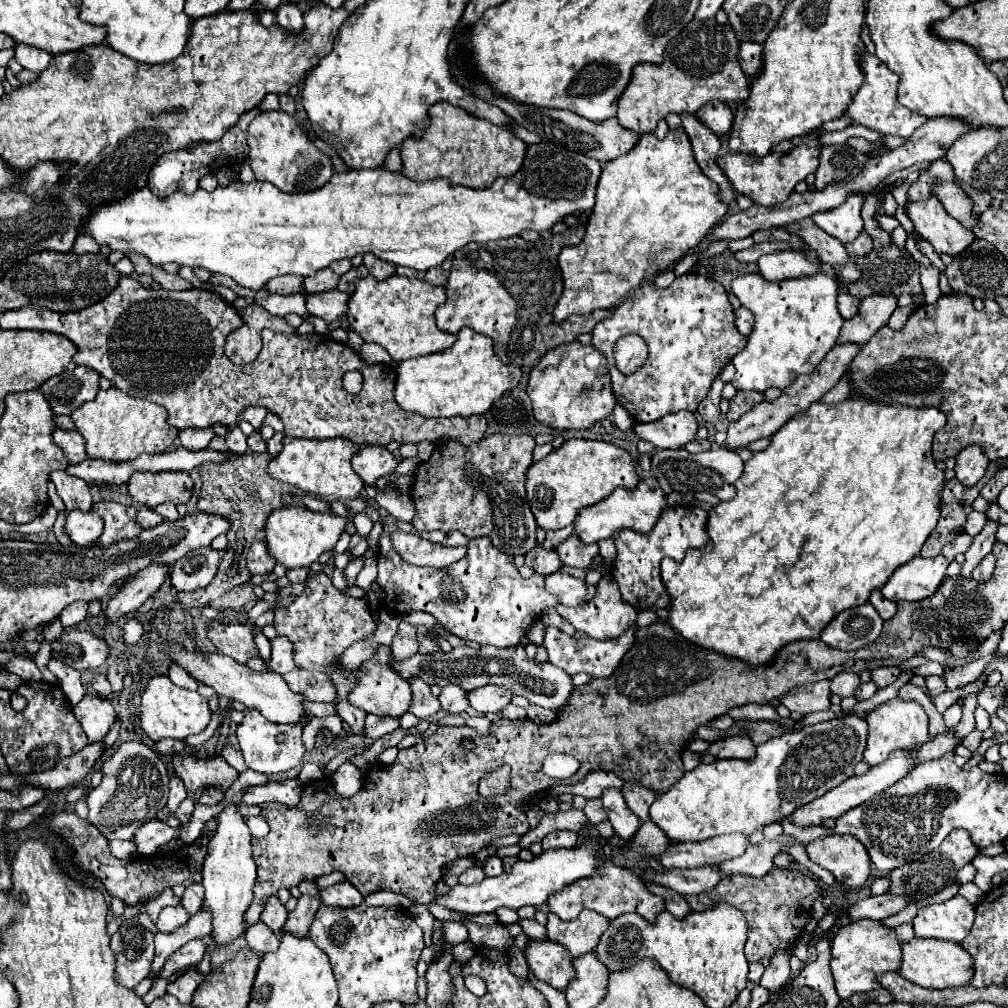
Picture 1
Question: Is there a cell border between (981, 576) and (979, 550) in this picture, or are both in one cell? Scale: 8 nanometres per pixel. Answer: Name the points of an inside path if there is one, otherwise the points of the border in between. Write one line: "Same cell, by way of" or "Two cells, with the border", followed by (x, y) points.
Two cells, with the border (972, 579), (973, 570), (977, 568), (977, 566), (981, 563), (981, 560), (985, 558), (985, 556), (988, 556), (991, 553)

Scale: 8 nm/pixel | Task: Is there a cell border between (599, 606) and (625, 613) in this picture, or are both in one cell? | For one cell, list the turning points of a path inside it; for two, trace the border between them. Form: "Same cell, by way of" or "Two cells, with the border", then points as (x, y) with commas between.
Same cell, by way of (612, 607)

